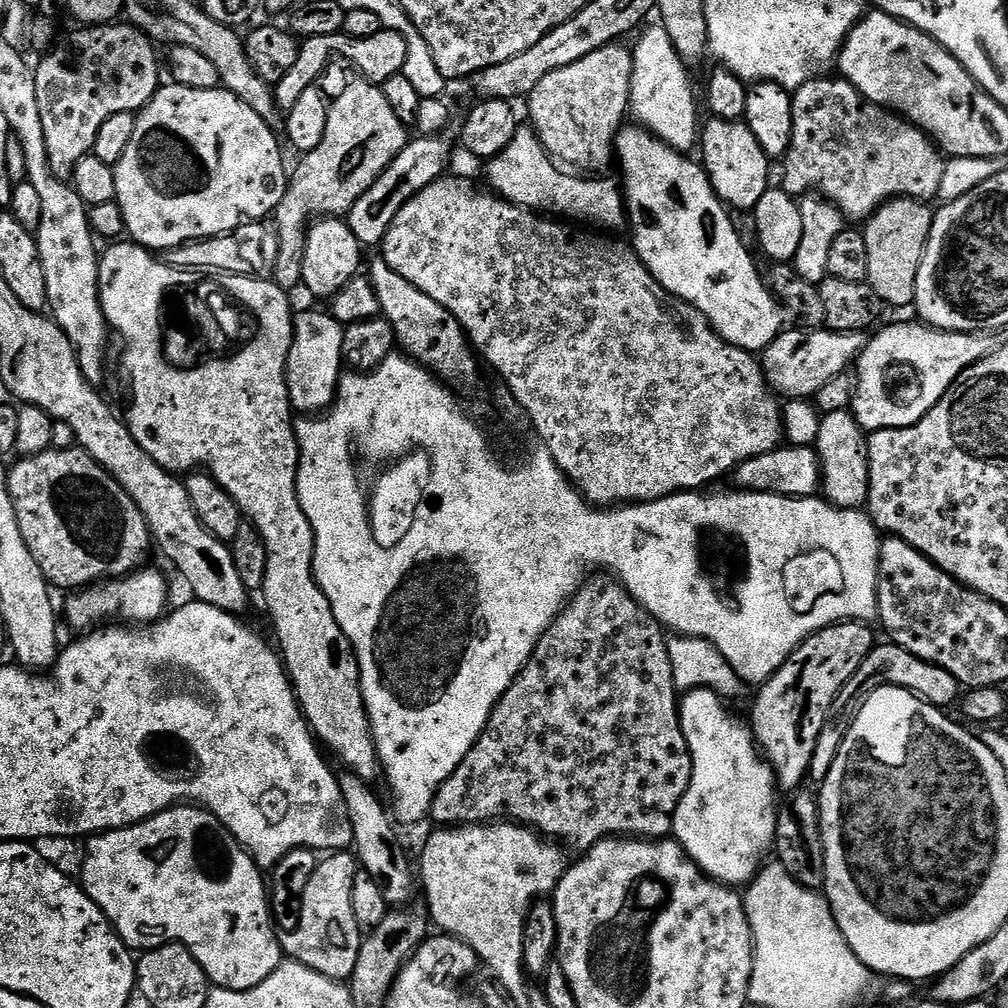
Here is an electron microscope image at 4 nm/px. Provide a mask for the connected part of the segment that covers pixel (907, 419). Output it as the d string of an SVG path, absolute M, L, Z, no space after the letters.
M915 322L916 324L892 324L889 328L884 328L876 337L869 339L865 343L863 350L854 361L854 387L852 389L852 403L850 411L855 416L861 428L865 433L871 434L878 430L886 430L887 428L905 428L906 426L914 426L928 411L938 403L946 394L946 390L950 390L950 386L954 383L964 371L974 362L978 362L983 356L992 353L994 347L993 337L988 334L973 334L971 332L939 332L937 328L930 328L923 322Z

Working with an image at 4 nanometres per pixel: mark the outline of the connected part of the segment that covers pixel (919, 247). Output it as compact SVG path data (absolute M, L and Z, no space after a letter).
M897 198L883 204L877 212L873 212L863 225L862 231L866 238L866 259L868 263L868 279L866 283L878 294L881 305L892 308L904 308L915 305L916 283L918 270L922 266L922 254L926 250L926 242L930 238L933 209L922 200Z

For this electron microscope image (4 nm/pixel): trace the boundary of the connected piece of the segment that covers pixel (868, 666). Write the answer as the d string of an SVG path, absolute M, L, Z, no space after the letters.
M877 643L873 647L872 653L865 658L862 666L858 666L856 673L849 678L846 686L842 686L840 693L836 695L836 701L832 704L831 715L824 724L822 734L818 734L818 746L814 746L814 754L810 758L807 779L813 780L813 785L823 784L826 774L830 774L830 766L834 766L834 758L842 746L844 735L848 732L850 713L857 701L865 694L873 692L876 688L887 688L889 686L905 688L928 704L945 710L951 709L950 706L956 699L956 703L961 699L962 685L956 681L954 674L942 670L942 666L934 666L930 662L910 654L910 650L902 650L897 644L883 643Z

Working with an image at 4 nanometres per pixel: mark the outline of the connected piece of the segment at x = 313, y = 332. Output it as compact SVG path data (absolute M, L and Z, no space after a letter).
M331 311L324 312L304 312L295 317L292 326L292 340L288 350L288 361L284 374L286 376L286 386L288 387L288 397L293 409L300 414L320 414L332 407L333 400L338 395L340 387L340 377L342 375L342 338L344 328L337 322Z

